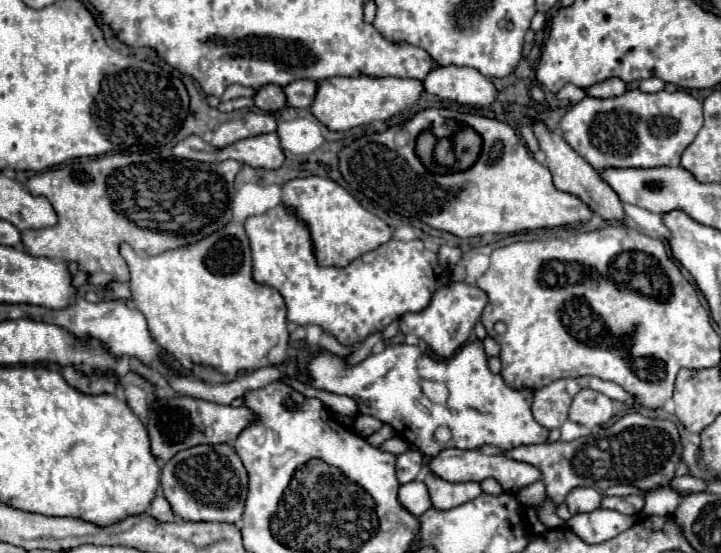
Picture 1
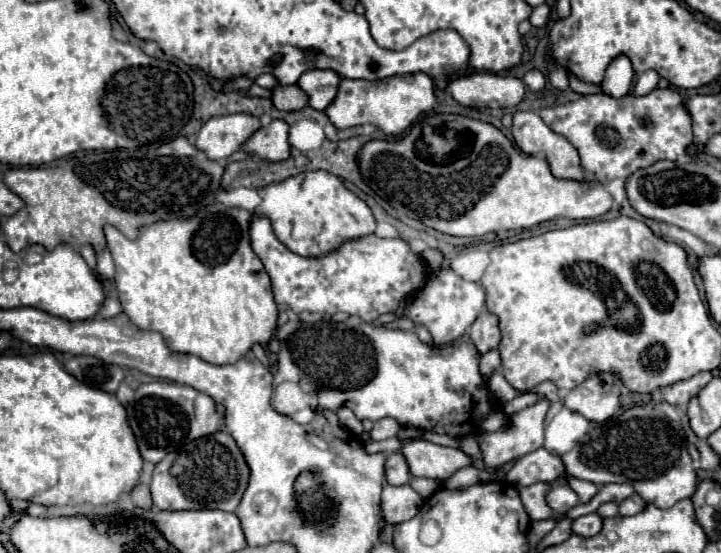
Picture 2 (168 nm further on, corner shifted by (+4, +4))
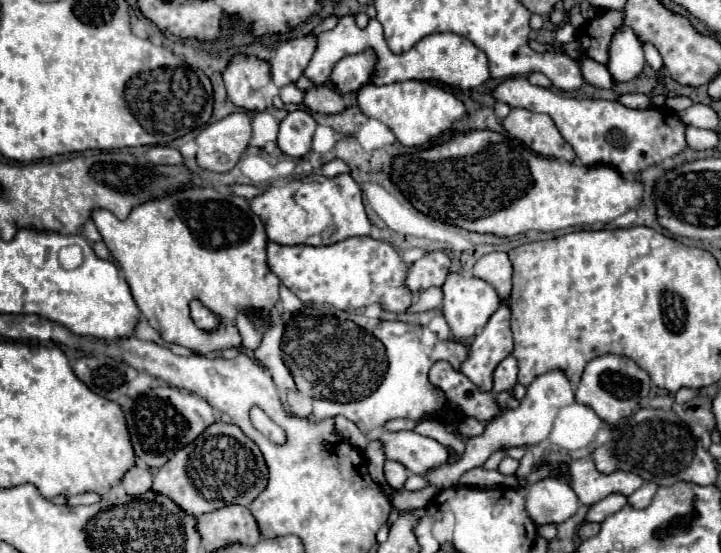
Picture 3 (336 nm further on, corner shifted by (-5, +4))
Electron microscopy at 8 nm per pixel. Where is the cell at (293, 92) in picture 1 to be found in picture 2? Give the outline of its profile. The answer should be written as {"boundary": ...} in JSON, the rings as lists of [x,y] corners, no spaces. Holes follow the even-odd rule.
{"boundary":[[[313,69],[303,73],[297,85],[307,93],[309,107],[323,111],[335,99],[339,81],[341,77],[331,69]]]}

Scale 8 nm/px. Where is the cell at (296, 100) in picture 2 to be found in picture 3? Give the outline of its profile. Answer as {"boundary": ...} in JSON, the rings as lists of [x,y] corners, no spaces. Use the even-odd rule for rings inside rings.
{"boundary":[[[328,85],[306,91],[304,105],[314,113],[330,113],[330,115],[340,113],[340,111],[344,111],[348,107],[344,95],[340,95],[338,91],[334,91]]]}

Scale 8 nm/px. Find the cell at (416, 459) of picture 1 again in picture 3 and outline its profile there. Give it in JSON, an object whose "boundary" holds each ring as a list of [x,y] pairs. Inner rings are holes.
{"boundary":[[[386,461],[386,465],[384,465],[384,477],[386,477],[386,481],[388,481],[388,485],[392,489],[398,489],[398,487],[404,485],[404,481],[408,477],[408,471],[404,469],[404,465],[400,465],[396,461]]]}

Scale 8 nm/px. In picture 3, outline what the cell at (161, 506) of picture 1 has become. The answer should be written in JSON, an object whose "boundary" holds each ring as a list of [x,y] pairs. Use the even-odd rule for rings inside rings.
{"boundary":[[[138,463],[132,469],[128,469],[128,473],[124,473],[120,485],[126,489],[128,495],[142,495],[152,487],[152,473],[146,465]]]}

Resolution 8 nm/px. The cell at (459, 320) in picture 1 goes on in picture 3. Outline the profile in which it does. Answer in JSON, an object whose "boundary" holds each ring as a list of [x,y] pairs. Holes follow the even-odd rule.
{"boundary":[[[450,273],[446,283],[442,285],[442,289],[444,289],[442,313],[456,339],[468,339],[468,337],[476,335],[476,331],[480,331],[488,323],[492,313],[500,307],[500,297],[498,297],[496,289],[478,277],[464,277],[458,273]]]}

